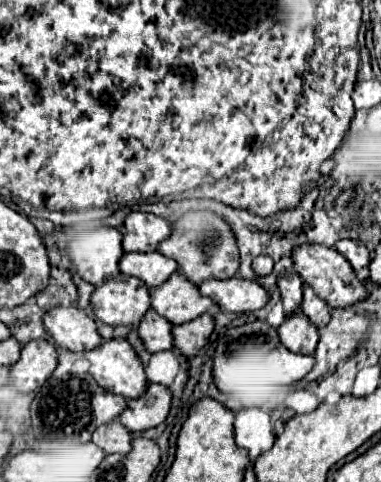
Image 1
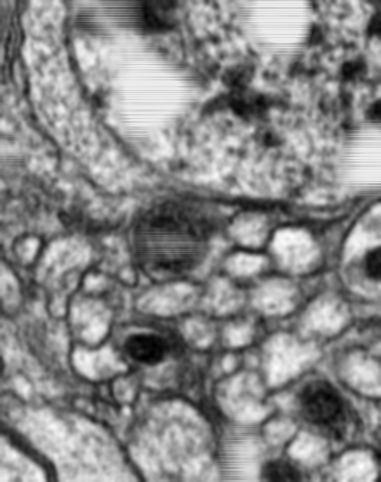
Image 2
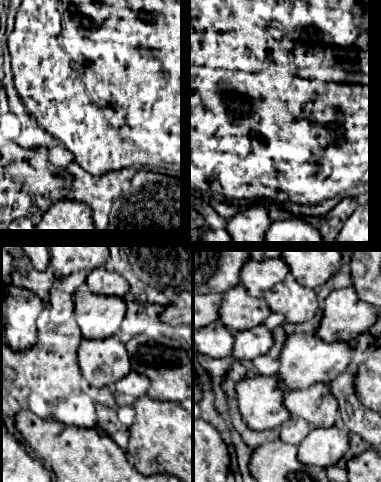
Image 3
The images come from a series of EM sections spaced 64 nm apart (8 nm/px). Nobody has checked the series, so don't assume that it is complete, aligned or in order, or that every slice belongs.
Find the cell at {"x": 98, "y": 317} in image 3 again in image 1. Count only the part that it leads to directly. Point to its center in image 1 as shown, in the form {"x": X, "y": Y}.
{"x": 300, "y": 336}

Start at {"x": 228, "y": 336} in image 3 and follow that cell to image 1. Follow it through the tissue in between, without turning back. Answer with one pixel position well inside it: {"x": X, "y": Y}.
{"x": 190, "y": 338}

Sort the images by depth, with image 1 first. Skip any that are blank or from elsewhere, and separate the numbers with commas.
1, 2, 3

